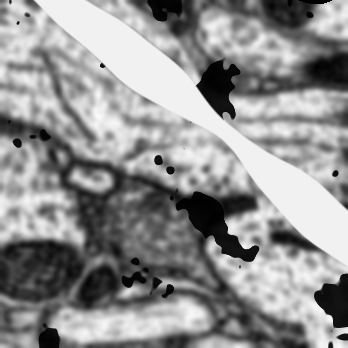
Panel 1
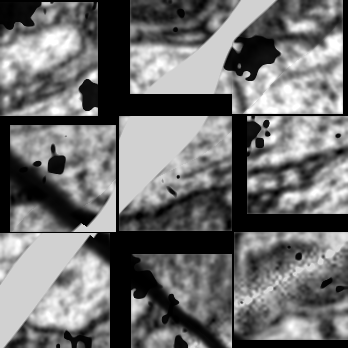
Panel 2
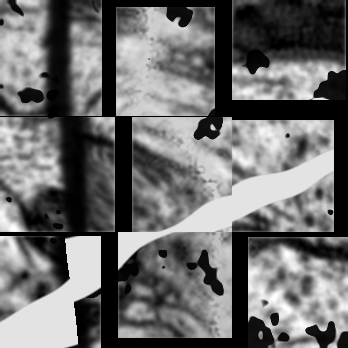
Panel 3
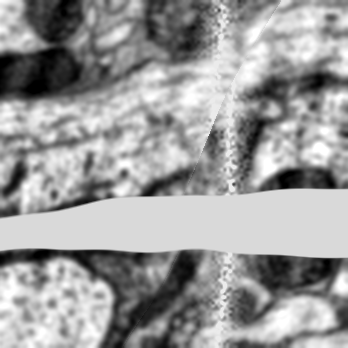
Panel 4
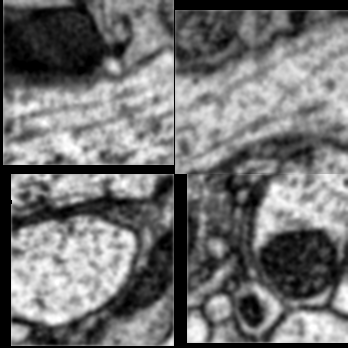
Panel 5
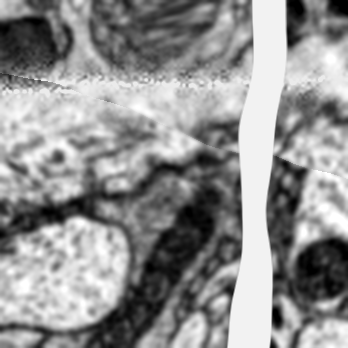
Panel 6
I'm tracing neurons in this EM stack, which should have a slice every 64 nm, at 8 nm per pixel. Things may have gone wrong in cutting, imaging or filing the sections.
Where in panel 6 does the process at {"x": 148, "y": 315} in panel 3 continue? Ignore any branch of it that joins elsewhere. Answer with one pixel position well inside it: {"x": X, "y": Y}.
{"x": 216, "y": 308}

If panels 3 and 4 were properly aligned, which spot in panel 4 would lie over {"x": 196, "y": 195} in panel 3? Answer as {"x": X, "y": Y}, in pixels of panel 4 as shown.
{"x": 141, "y": 274}

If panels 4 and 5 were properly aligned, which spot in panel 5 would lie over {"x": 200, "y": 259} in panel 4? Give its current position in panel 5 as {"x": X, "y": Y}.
{"x": 195, "y": 233}

